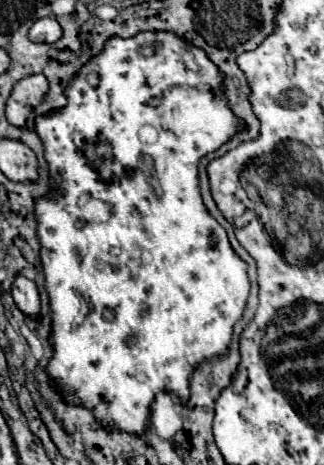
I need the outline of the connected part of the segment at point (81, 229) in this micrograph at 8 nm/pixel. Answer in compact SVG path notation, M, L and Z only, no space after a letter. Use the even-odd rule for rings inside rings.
M147 30L139 32L131 38L119 38L113 36L105 42L103 50L93 56L85 66L77 70L77 74L69 80L65 88L67 106L53 110L49 114L35 118L35 132L43 142L45 148L45 160L49 166L49 178L51 178L51 192L49 196L41 196L35 200L35 216L37 216L37 238L41 242L41 264L45 275L45 286L49 294L51 304L51 346L53 356L49 358L45 372L49 376L49 382L53 388L59 390L63 400L73 406L83 406L93 412L93 418L103 424L107 430L121 430L129 432L131 436L141 436L147 428L149 414L151 414L151 402L159 392L177 394L181 404L189 400L189 380L191 374L197 370L199 364L205 360L211 360L215 356L225 356L229 352L231 334L235 322L241 318L243 308L247 304L249 296L249 278L247 278L247 264L235 254L231 248L225 230L219 226L219 222L207 212L201 192L199 192L199 160L207 156L209 152L215 152L225 142L229 142L235 134L245 130L245 122L233 114L229 108L225 96L223 96L223 74L219 70L199 70L193 72L183 62L183 48L189 46L183 38L179 38L173 32L159 32L159 30ZM145 126L151 126L157 136L155 140L147 140L141 132ZM97 146L107 146L103 154L95 154ZM89 198L101 198L105 202L113 204L113 216L109 222L85 222L83 226L77 226L76 221L83 221L81 208ZM131 206L139 206L139 218L131 218ZM79 300L87 305L89 314L83 320L81 326L77 326L73 320L79 314Z

